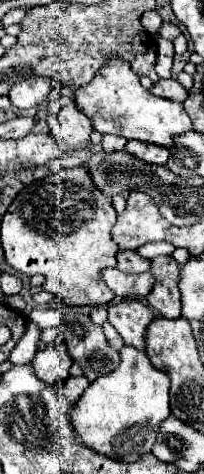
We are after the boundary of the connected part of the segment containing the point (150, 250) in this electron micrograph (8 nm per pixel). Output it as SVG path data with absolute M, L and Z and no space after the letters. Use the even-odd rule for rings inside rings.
M148 242L146 246L142 246L140 250L138 250L144 258L148 258L148 260L152 260L152 258L156 258L156 256L170 256L172 252L174 252L174 246L172 244L168 244L168 242Z

